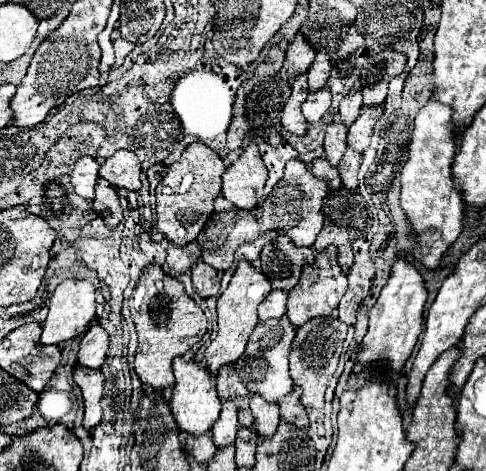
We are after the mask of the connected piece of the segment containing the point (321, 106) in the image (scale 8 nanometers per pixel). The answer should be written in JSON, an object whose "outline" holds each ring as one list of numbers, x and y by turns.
{"outline":[[325,87,321,91,309,93,307,101,303,103,303,115,309,123,317,123,317,121,321,121,321,117,327,113,329,107,331,107,331,93]]}

